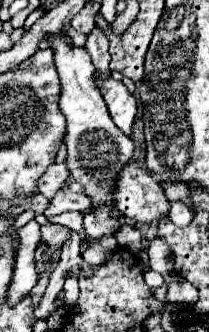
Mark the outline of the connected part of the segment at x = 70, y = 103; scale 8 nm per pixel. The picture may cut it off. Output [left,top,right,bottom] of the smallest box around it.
[45,32,133,218]

